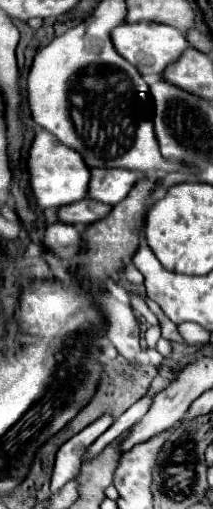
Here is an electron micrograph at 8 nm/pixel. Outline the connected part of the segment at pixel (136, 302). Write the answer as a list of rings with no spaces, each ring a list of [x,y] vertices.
[[[131,293],[129,295],[129,303],[131,303],[131,307],[135,309],[135,313],[139,315],[139,317],[143,317],[149,325],[157,325],[159,321],[157,321],[157,317],[151,313],[151,309],[147,307],[147,303],[137,295],[137,293]]]

